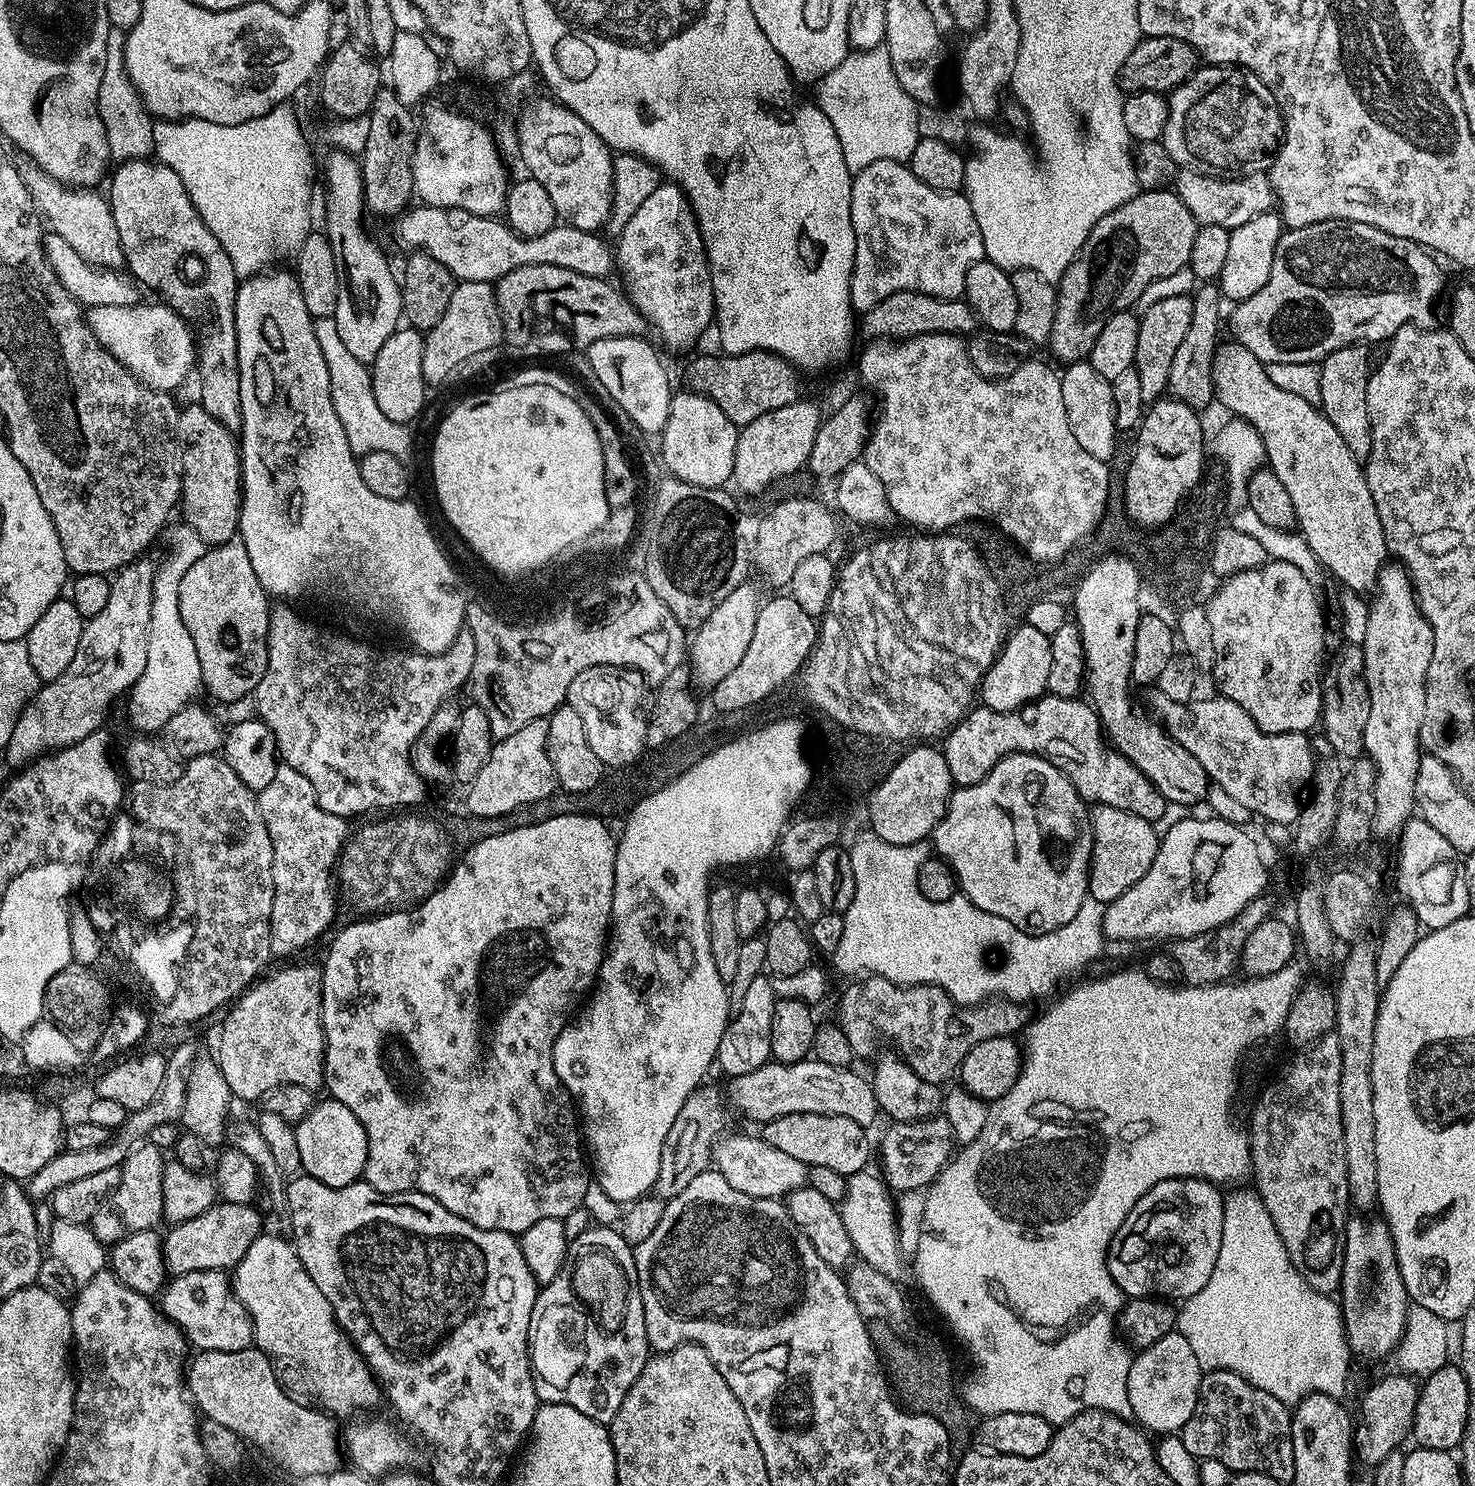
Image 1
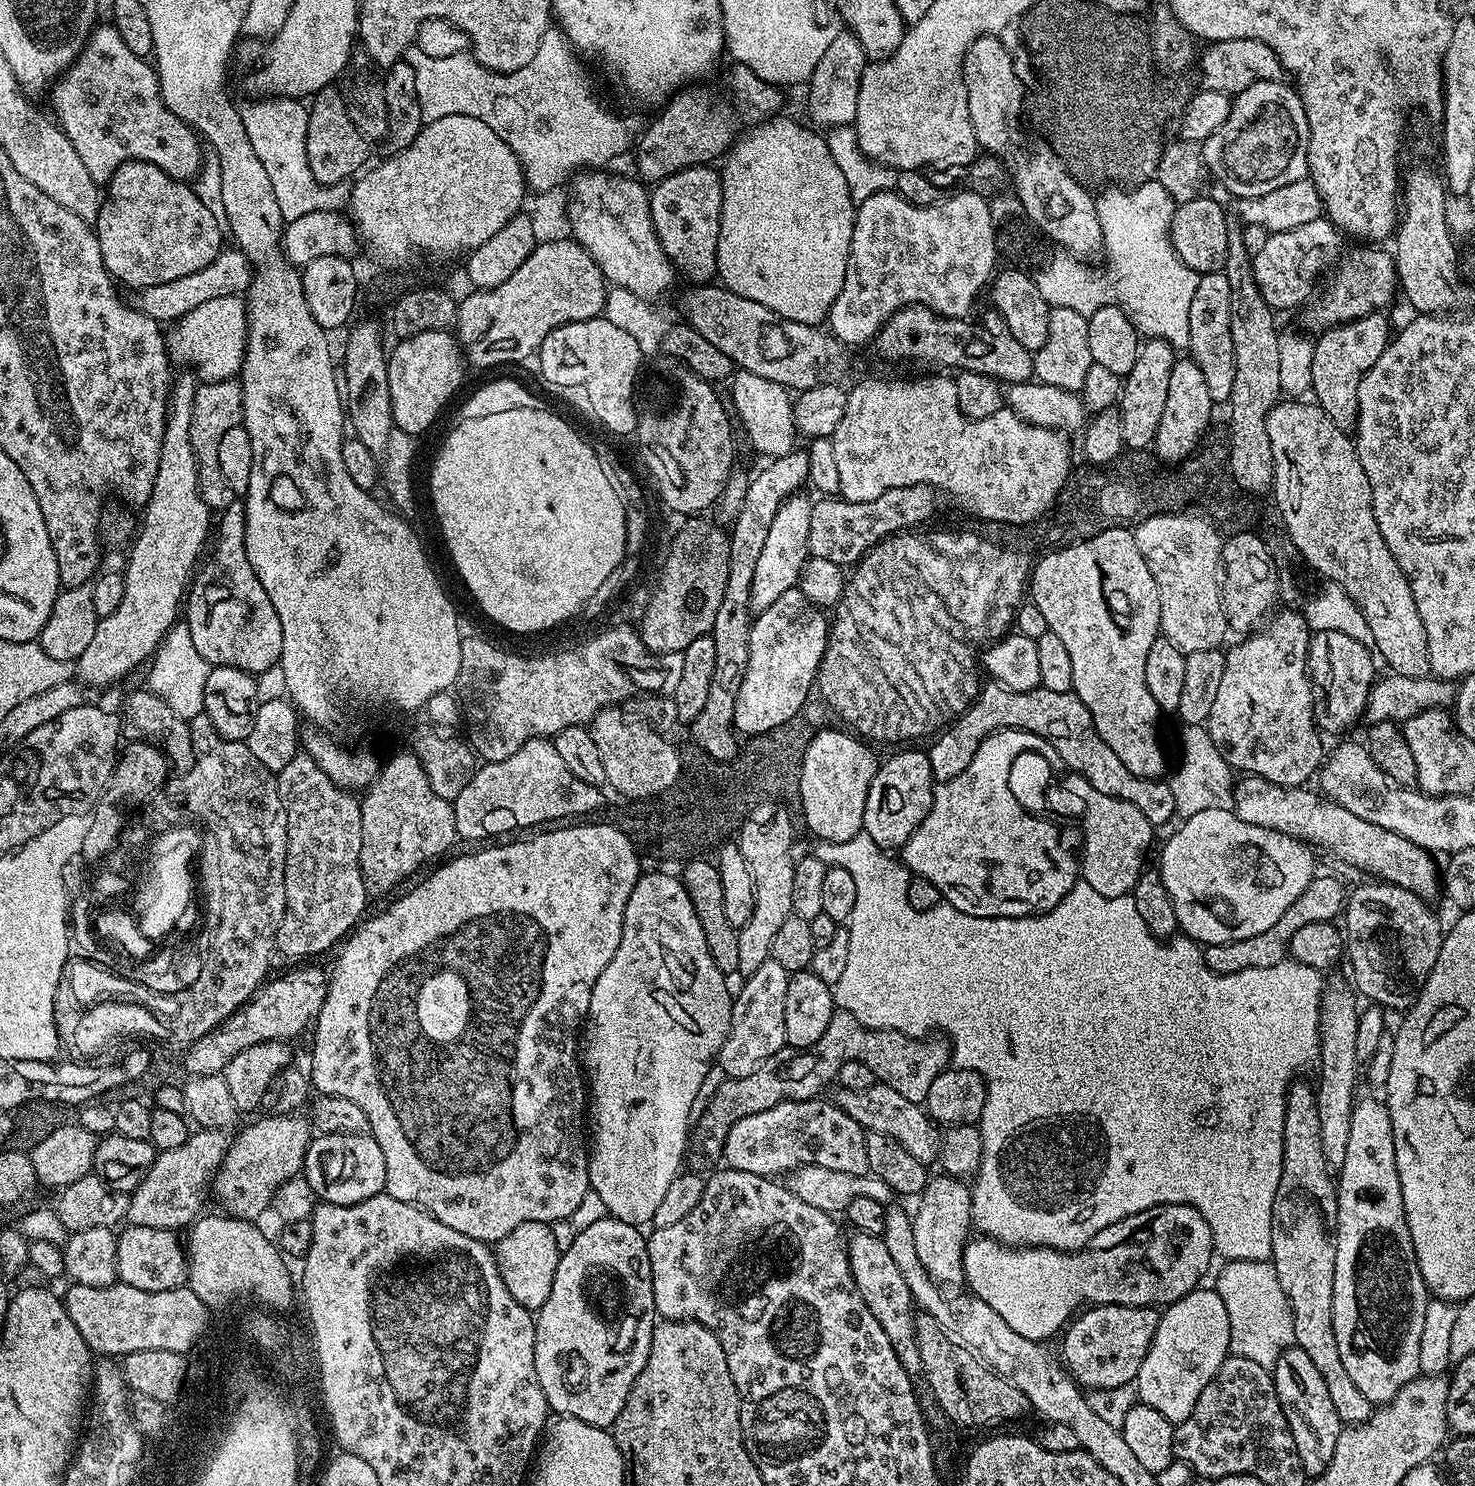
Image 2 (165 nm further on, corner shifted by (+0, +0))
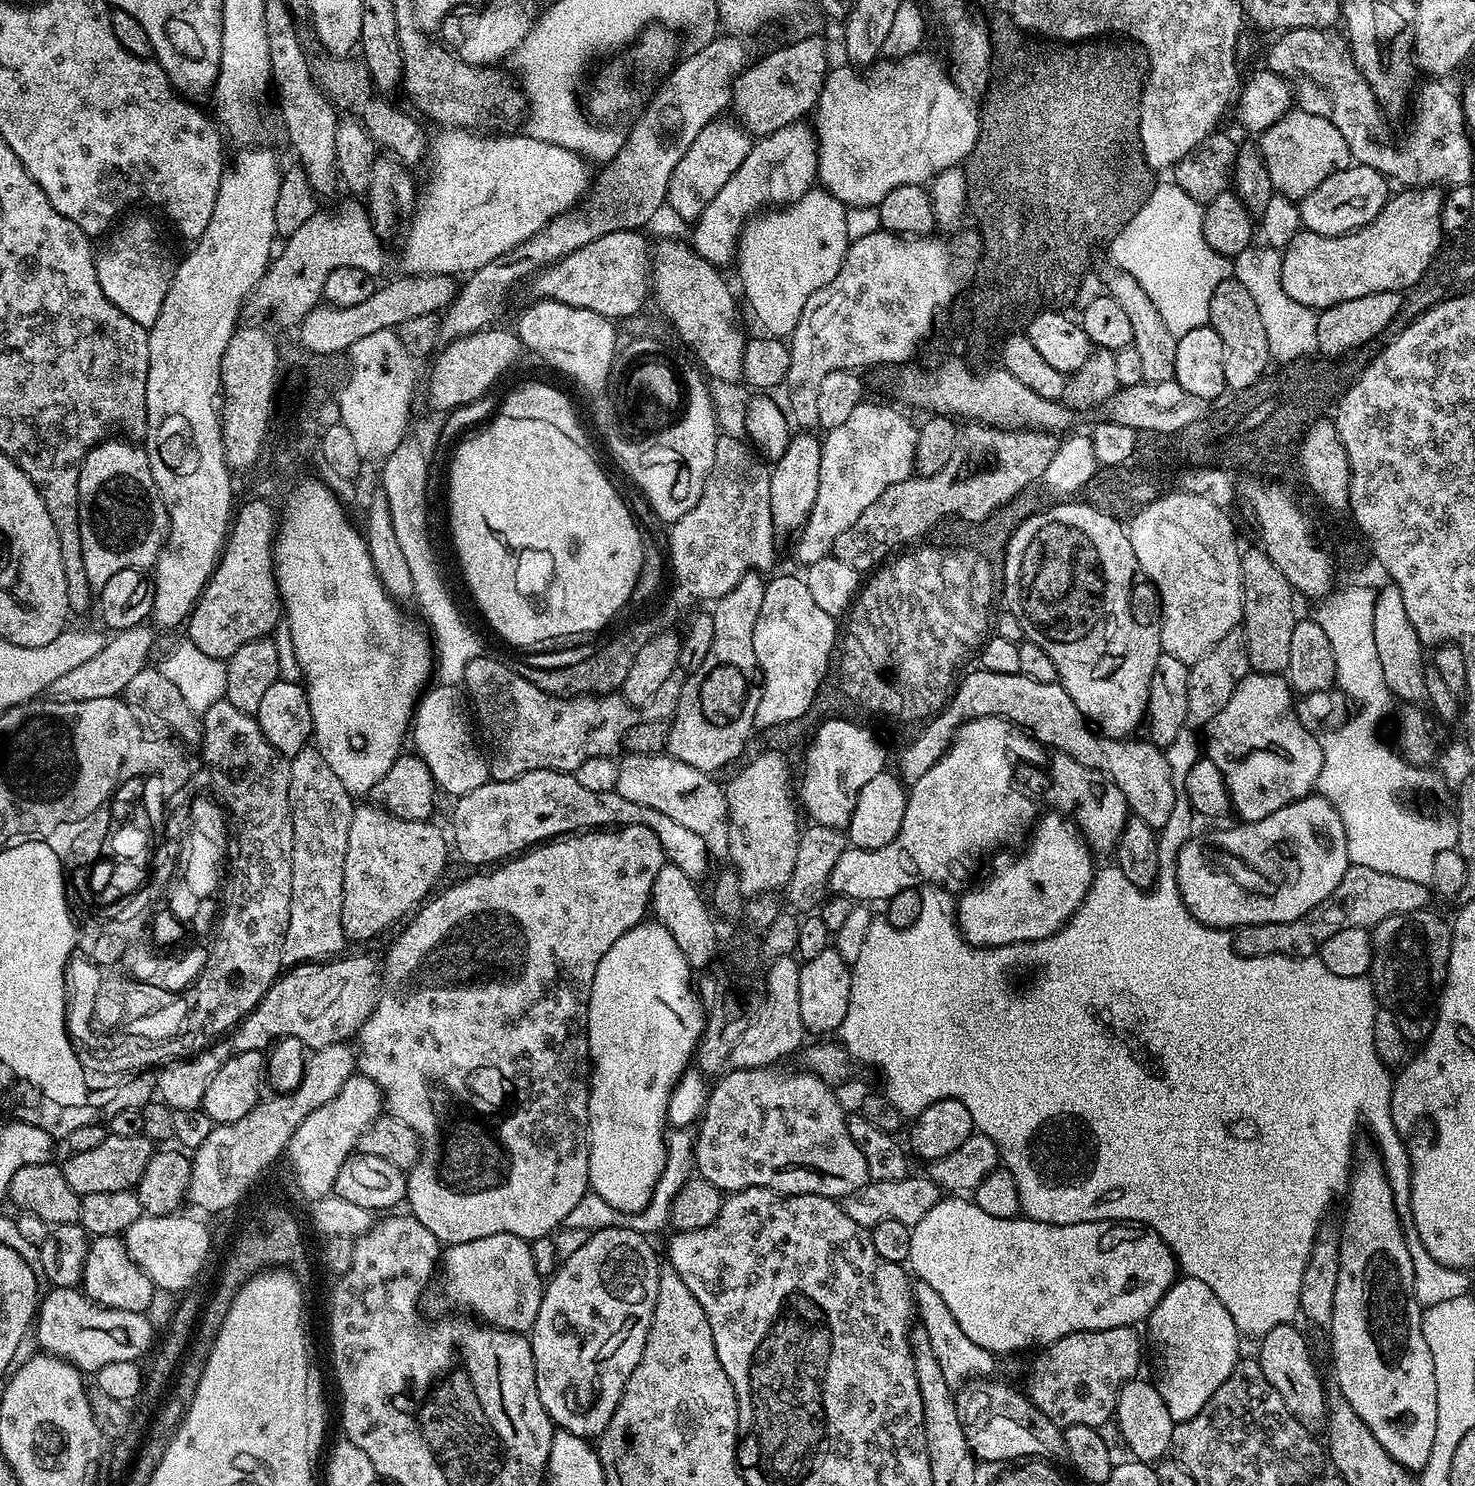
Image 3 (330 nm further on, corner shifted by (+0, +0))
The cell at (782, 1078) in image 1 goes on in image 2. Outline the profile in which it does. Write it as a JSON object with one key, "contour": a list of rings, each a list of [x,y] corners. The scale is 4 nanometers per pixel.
{"contour":[[[879,1082],[865,1092],[841,1087],[837,1087],[835,1091],[834,1103],[846,1114],[850,1114],[854,1122],[861,1124],[865,1133],[877,1132],[894,1138],[898,1146],[902,1146],[902,1150],[914,1154],[914,1158],[918,1158],[918,1162],[922,1162],[925,1166],[931,1165],[931,1160],[937,1159],[942,1144],[938,1139],[938,1132],[935,1132],[937,1129],[933,1121],[921,1105],[910,1102],[910,1098],[902,1098],[898,1090],[890,1090],[890,1086]]]}

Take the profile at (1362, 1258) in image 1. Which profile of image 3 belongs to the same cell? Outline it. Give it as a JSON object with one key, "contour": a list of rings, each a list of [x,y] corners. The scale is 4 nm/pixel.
{"contour":[[[1361,1143],[1355,1149],[1355,1158],[1348,1182],[1346,1199],[1348,1199],[1348,1209],[1344,1212],[1344,1224],[1342,1223],[1342,1235],[1340,1238],[1340,1269],[1338,1270],[1338,1286],[1334,1289],[1334,1314],[1330,1331],[1332,1331],[1332,1368],[1336,1371],[1335,1387],[1339,1388],[1340,1393],[1354,1406],[1354,1414],[1370,1426],[1370,1434],[1378,1438],[1382,1450],[1394,1458],[1394,1462],[1401,1464],[1403,1468],[1409,1470],[1419,1470],[1426,1466],[1430,1458],[1430,1450],[1434,1447],[1434,1434],[1438,1426],[1438,1386],[1434,1383],[1434,1358],[1430,1354],[1430,1346],[1426,1346],[1426,1338],[1422,1338],[1422,1322],[1420,1314],[1422,1305],[1416,1301],[1414,1294],[1414,1262],[1410,1258],[1408,1249],[1408,1236],[1404,1228],[1400,1225],[1401,1209],[1396,1206],[1396,1199],[1390,1190],[1390,1182],[1386,1178],[1384,1162],[1375,1152],[1371,1143]]]}

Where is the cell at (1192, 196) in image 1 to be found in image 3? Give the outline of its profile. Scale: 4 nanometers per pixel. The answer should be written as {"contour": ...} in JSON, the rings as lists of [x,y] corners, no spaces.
{"contour":[[[1353,163],[1326,178],[1326,182],[1322,182],[1299,201],[1301,225],[1307,231],[1323,236],[1341,236],[1347,232],[1356,232],[1378,218],[1390,199],[1388,184],[1389,181],[1378,170]]]}

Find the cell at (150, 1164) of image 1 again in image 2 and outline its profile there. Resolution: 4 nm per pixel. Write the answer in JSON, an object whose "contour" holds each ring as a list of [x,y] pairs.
{"contour":[[[219,1128],[196,1130],[182,1146],[159,1153],[146,1178],[128,1197],[127,1223],[171,1232],[187,1229],[205,1211],[204,1199],[209,1199],[210,1185],[228,1152],[230,1140],[224,1136]]]}

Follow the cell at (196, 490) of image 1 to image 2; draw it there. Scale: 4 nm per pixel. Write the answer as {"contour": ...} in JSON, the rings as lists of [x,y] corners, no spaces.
{"contour":[[[235,379],[197,383],[190,410],[190,446],[194,446],[196,455],[200,497],[210,510],[223,510],[234,502],[232,484],[224,473],[223,462],[220,461],[220,439],[231,428],[239,429],[243,418],[242,390]]]}

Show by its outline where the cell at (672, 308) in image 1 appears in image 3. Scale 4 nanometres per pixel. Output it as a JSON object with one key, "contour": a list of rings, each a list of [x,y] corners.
{"contour":[[[717,118],[702,126],[698,138],[690,142],[690,150],[682,154],[682,162],[678,162],[678,166],[674,166],[674,174],[670,174],[667,207],[672,207],[687,222],[696,221],[702,210],[706,210],[706,206],[714,202],[718,190],[722,190],[722,186],[730,182],[730,174],[734,174],[734,170],[742,166],[746,154],[750,154],[752,149],[753,137],[739,123],[724,119]]]}

